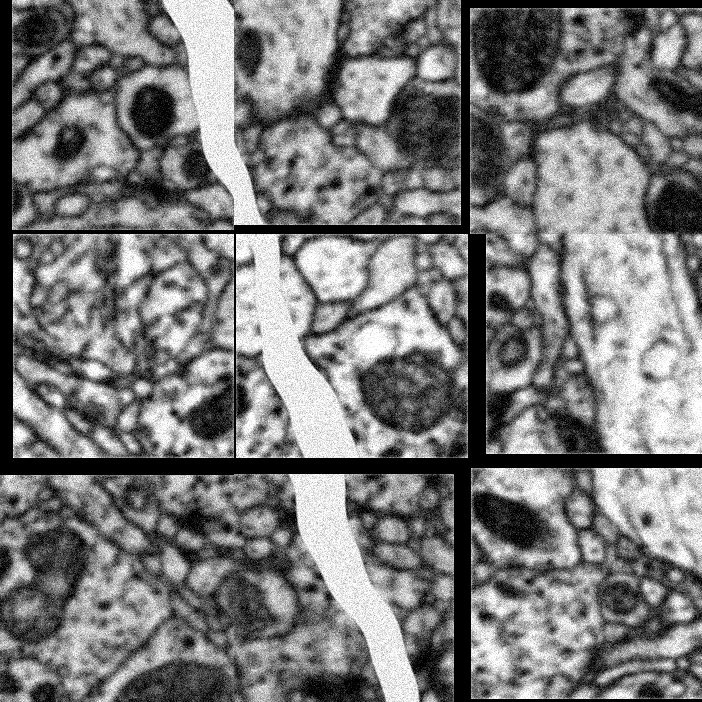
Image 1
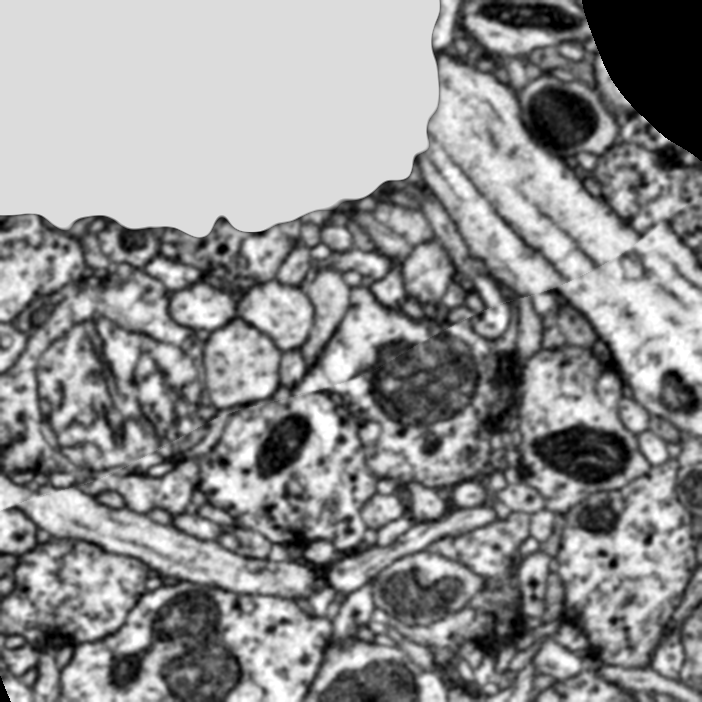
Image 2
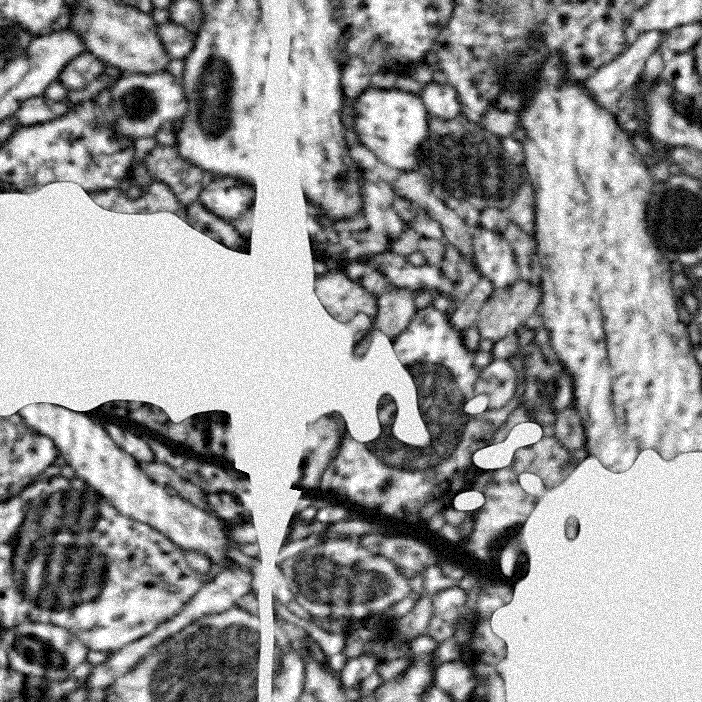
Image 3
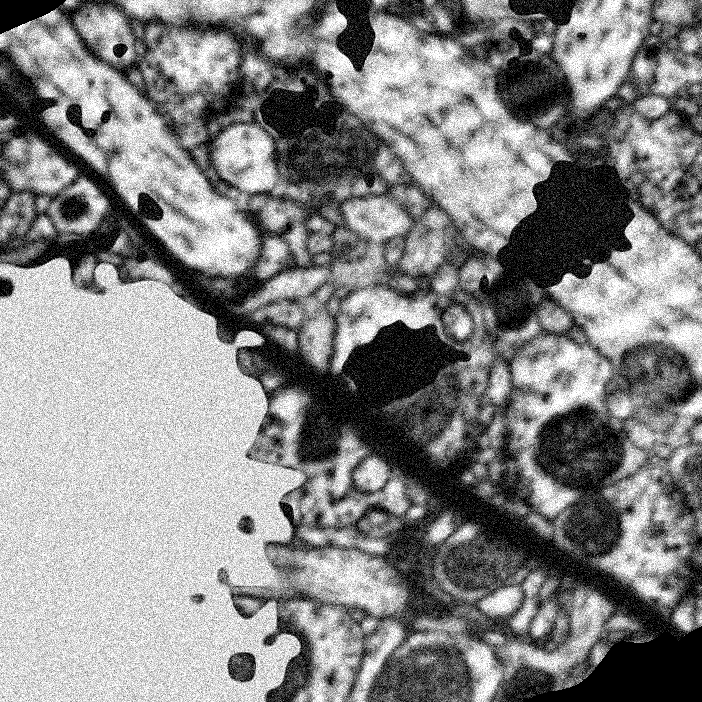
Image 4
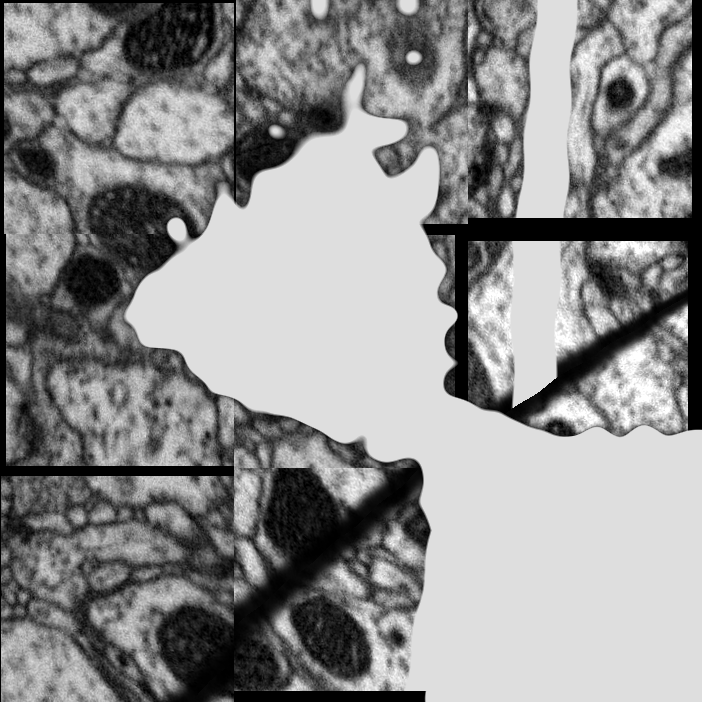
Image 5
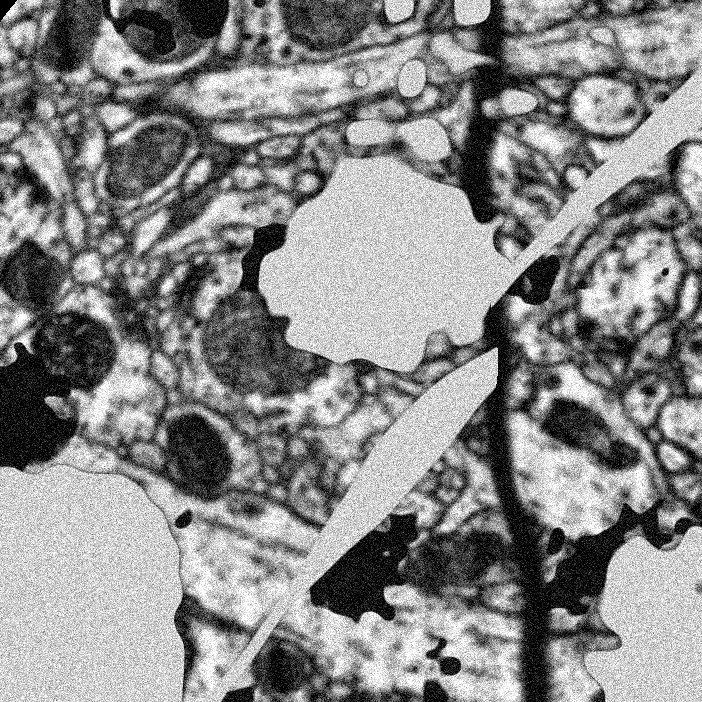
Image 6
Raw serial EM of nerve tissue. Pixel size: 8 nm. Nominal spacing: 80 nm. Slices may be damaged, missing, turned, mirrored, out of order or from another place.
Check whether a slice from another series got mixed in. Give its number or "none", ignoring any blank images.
5

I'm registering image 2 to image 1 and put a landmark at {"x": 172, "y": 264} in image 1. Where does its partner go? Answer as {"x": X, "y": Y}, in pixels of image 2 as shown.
{"x": 148, "y": 347}

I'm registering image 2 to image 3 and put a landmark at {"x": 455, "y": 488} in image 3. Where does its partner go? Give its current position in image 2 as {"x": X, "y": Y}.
{"x": 500, "y": 416}

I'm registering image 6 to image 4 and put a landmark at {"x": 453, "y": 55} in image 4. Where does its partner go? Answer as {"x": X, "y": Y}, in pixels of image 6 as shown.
{"x": 369, "y": 676}

